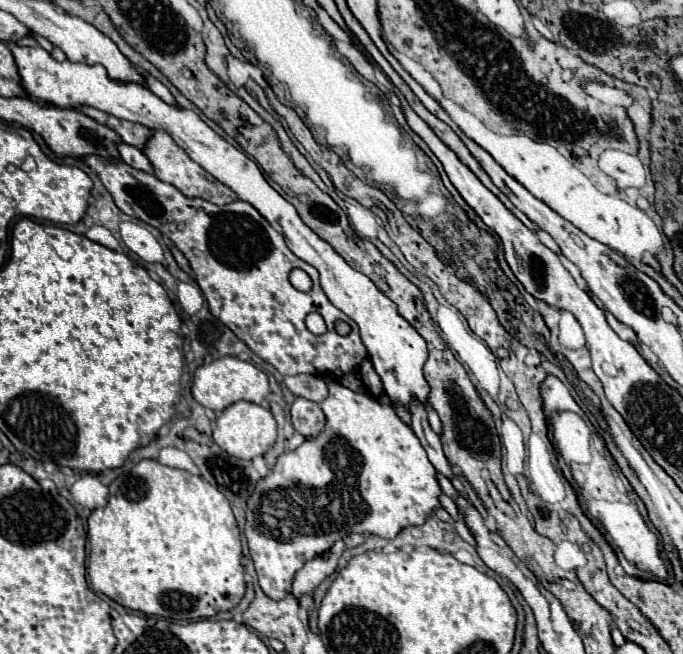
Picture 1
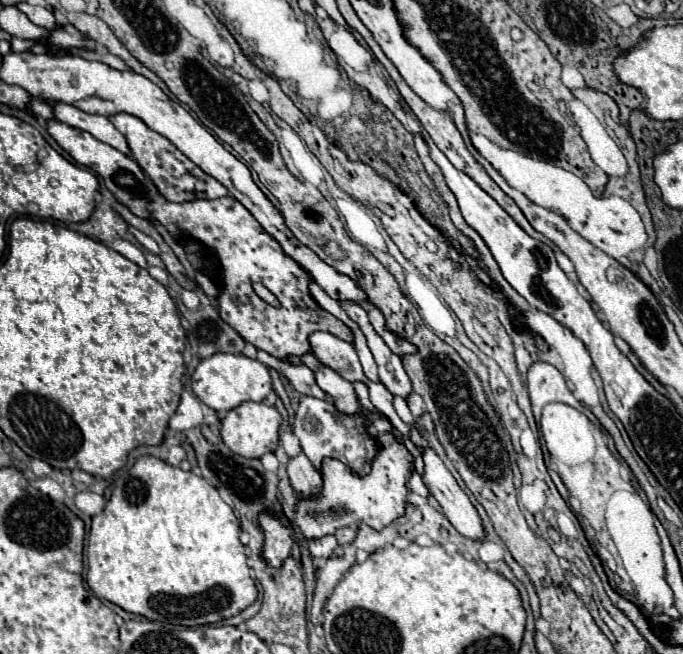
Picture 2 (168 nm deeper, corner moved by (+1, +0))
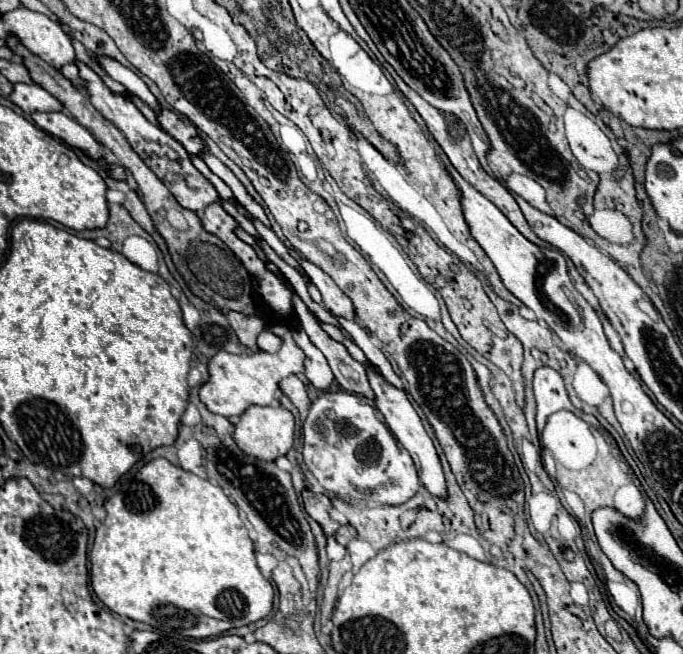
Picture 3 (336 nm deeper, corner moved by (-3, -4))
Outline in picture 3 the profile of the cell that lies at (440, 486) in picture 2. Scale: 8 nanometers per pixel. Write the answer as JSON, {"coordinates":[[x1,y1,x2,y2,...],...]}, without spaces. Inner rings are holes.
{"coordinates":[[316,318,316,322,320,324,320,328,322,328,332,340,340,342,340,344,348,350,348,354,350,354,356,362,360,362,360,364,366,368,370,388,374,390,374,396,376,396,376,398,374,398,374,404,376,404,376,408,382,412,382,416,384,416,388,428,392,430,392,434,396,436,396,440,398,440,398,442,408,450,408,454,412,456,412,460,414,460,414,464,416,464,416,470,418,470,418,476,422,478,424,486,426,486,434,496,438,496,438,498,446,498,446,482,444,482,444,472,442,472,442,466,440,466,438,454,436,454,434,444,432,444,430,436,426,434,426,430,424,430,424,426,422,426,422,422,420,422,416,410,412,408,412,404,410,404,406,392,400,390,400,388,396,388,396,386,392,386,392,384,388,384,388,382,384,380,384,376,382,376,380,372,376,372,376,370,368,364,368,358,364,356,364,352,362,352,362,350,360,350,360,348,358,348,348,336,344,336,342,330,340,330,338,326,324,324,324,322,320,322,318,318]]}

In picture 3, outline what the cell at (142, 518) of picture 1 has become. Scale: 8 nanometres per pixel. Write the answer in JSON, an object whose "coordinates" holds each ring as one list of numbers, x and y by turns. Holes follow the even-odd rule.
{"coordinates":[[156,458,156,460,148,462,146,466,142,466,134,476,128,476,118,486,118,490,104,502,104,508,106,508,106,520,96,530,96,540,94,540,92,554,90,554,90,562,92,562,90,584,92,584,92,590,96,592,96,596,112,612,116,612,120,616,128,616,128,618,138,620,138,622,144,622,156,630,178,632,178,634,188,636,188,638,220,636,220,632,240,628,240,626,246,626,250,622,258,622,270,614,272,602,274,602,274,588,272,588,270,580,264,578,260,568,256,566,254,542,248,536,248,530,246,530,246,526,238,514,238,508,228,500,228,496,220,490,220,486,170,464,166,458]]}

